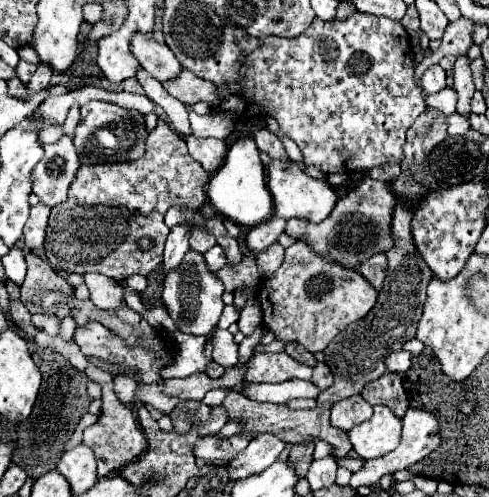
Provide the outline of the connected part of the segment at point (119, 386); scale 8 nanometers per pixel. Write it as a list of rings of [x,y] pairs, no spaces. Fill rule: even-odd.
[[[116,376],[114,378],[114,390],[116,390],[116,396],[122,404],[130,404],[136,398],[136,392],[140,390],[140,386],[132,378]]]

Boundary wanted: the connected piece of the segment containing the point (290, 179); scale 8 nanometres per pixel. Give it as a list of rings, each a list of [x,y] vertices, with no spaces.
[[[270,160],[268,164],[268,190],[274,196],[274,214],[290,220],[302,218],[308,222],[322,222],[334,208],[338,196],[326,180],[308,176],[294,160]]]

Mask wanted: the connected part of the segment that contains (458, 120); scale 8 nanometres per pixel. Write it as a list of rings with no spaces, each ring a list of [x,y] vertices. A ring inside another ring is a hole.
[[[458,112],[448,116],[448,134],[462,134],[470,130],[470,118],[468,116],[458,116]]]

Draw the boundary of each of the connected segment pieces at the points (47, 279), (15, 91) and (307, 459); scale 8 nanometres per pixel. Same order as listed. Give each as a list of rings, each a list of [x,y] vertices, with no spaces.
[[[28,254],[26,256],[28,272],[22,284],[22,296],[20,300],[32,314],[56,314],[56,316],[68,316],[70,308],[66,302],[68,292],[72,286],[58,276],[48,262],[42,258]]]
[[[17,76],[7,81],[7,87],[8,91],[15,96],[27,97],[29,95],[29,91]]]
[[[307,441],[294,445],[289,455],[289,462],[296,466],[296,473],[300,477],[304,477],[313,461],[312,454],[314,451],[314,442]]]

